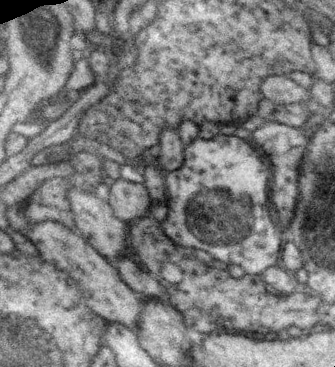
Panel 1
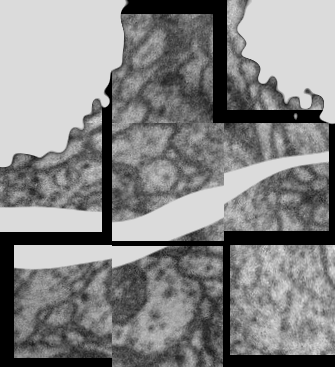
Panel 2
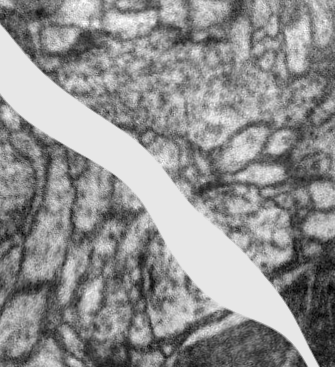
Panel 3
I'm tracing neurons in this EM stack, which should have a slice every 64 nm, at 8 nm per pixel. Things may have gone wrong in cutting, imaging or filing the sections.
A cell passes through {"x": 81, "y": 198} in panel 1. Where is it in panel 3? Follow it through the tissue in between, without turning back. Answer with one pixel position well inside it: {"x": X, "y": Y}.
{"x": 93, "y": 188}

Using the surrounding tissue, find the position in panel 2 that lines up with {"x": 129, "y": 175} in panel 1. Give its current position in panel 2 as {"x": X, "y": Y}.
{"x": 182, "y": 182}

